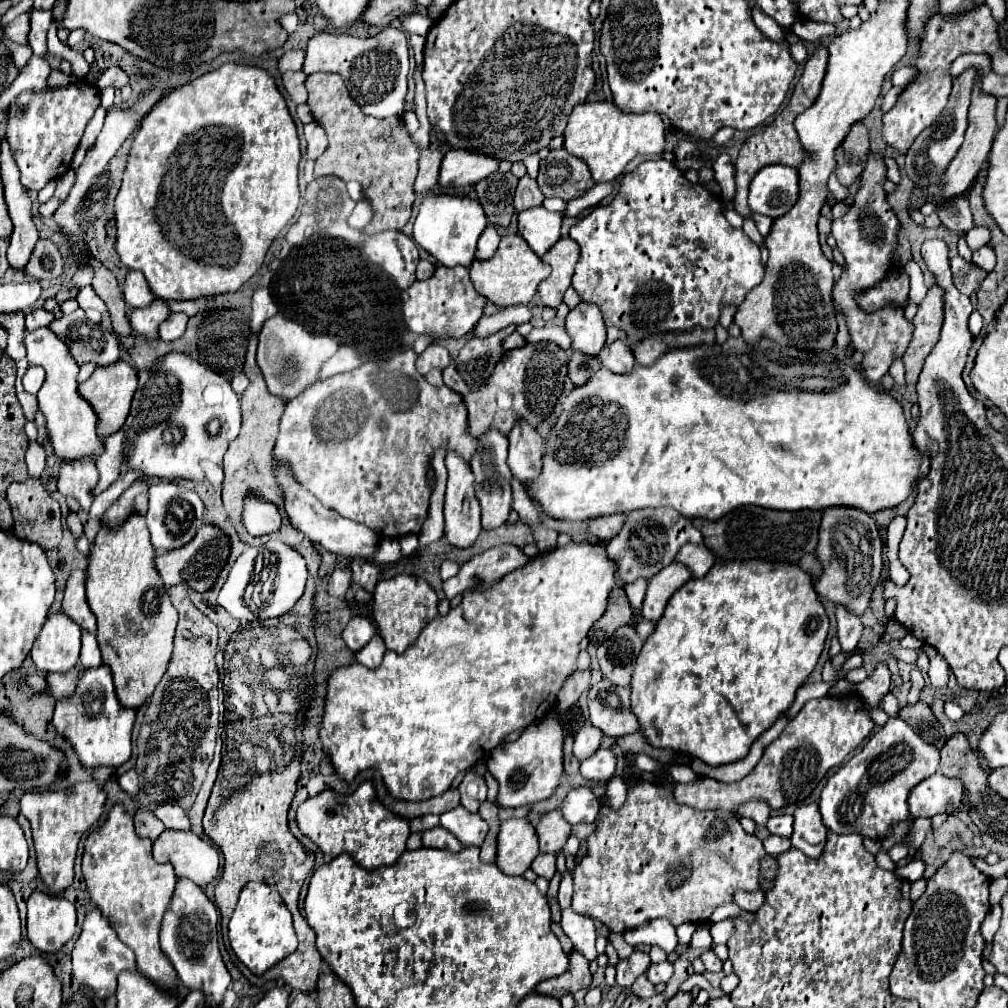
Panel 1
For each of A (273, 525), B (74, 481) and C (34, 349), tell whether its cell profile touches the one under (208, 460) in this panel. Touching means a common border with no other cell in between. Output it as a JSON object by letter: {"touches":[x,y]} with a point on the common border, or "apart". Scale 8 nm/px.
{"A":"apart","B":{"touches":[98,477]},"C":{"touches":[103,451]}}

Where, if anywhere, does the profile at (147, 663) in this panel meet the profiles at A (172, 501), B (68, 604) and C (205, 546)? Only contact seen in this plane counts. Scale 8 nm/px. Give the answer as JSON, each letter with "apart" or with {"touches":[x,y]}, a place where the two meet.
{"A":{"touches":[150,536]},"B":{"touches":[88,604]},"C":{"touches":[156,573]}}

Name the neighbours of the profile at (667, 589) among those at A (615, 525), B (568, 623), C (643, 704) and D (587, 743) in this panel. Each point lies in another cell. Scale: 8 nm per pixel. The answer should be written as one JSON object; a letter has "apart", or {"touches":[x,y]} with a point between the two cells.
{"A":"apart","B":"apart","C":{"touches":[670,598]},"D":"apart"}

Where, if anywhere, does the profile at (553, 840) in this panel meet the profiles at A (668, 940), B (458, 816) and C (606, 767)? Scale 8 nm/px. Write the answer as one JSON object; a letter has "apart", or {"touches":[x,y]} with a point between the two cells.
{"A":"apart","B":"apart","C":"apart"}

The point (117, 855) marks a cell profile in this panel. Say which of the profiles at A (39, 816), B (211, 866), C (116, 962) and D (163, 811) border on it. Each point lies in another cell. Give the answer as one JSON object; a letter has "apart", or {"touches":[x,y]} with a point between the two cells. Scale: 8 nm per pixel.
{"A":{"touches":[96,826]},"B":{"touches":[162,863]},"C":{"touches":[117,935]},"D":"apart"}

